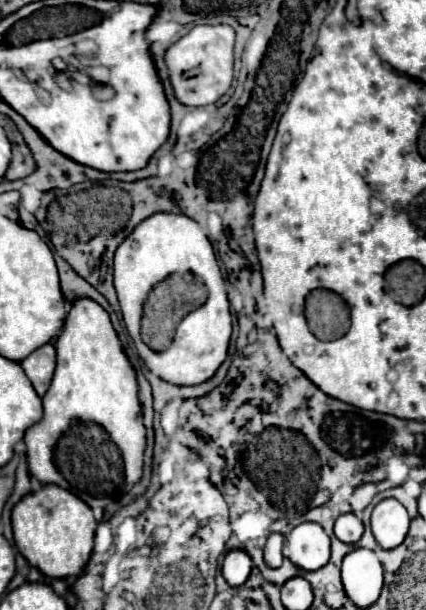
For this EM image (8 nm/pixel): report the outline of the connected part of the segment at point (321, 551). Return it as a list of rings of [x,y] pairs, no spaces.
[[[299,524],[287,536],[289,560],[301,570],[313,572],[329,562],[331,540],[319,524]]]

